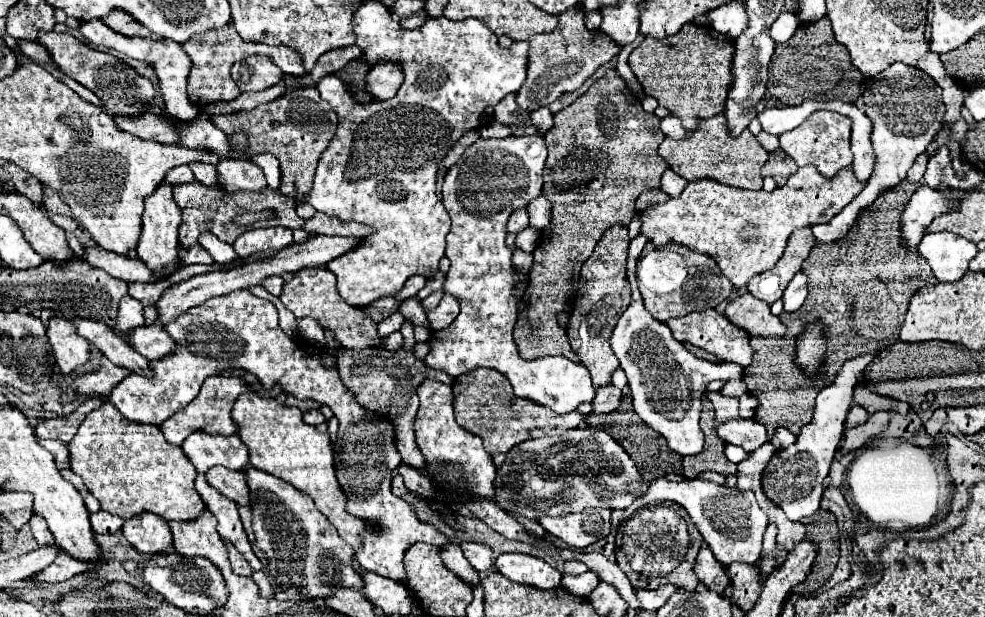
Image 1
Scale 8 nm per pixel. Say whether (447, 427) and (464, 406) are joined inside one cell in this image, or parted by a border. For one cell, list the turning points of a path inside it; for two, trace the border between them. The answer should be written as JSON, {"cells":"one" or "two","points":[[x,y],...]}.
{"cells":"two","points":[[452,384],[453,395],[455,396],[453,405],[455,419],[461,424],[463,429],[480,437],[483,440],[487,453],[490,453],[492,456]]}

